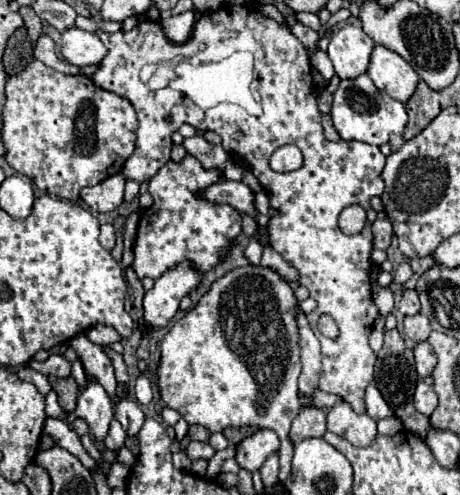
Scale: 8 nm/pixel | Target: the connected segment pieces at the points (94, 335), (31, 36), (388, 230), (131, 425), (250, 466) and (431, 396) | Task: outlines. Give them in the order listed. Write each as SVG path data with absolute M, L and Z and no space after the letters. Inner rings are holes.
M96 324L94 328L90 328L86 332L86 338L92 340L94 344L114 344L114 342L120 340L118 332L112 326L106 326L106 324Z
M30 6L20 8L20 16L24 20L24 26L20 32L14 32L10 36L10 42L6 44L4 58L2 58L6 76L20 74L34 60L34 56L32 56L34 46L42 34L42 22Z
M374 220L372 234L374 234L374 248L386 250L390 246L390 238L392 238L392 224L390 224L390 220Z
M118 386L118 396L120 396L120 404L116 404L116 408L114 408L116 410L116 420L122 424L126 434L130 438L134 438L140 432L146 416L140 410L140 406L134 400L130 400L128 390L124 386Z
M260 428L248 438L244 438L236 448L236 462L246 470L260 470L266 456L280 448L280 440L276 432L268 428Z
M418 382L416 392L414 392L414 408L418 412L422 412L424 416L430 416L434 412L436 404L438 404L438 398L436 398L434 390L426 382Z

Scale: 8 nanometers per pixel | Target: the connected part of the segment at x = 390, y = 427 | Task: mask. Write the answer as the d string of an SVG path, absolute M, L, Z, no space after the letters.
M384 418L378 422L378 434L386 434L386 436L396 436L404 430L402 420L400 418Z

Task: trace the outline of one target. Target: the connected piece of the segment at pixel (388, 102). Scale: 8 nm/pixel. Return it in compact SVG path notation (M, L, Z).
M362 74L352 80L342 80L334 92L332 104L332 122L342 140L358 140L374 146L388 142L390 134L402 134L408 122L408 114L402 102L390 98L386 92L378 90L368 74Z

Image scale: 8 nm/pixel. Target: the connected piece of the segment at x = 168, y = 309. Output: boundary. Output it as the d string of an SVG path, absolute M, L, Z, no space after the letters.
M180 262L176 268L162 274L154 288L144 296L144 318L140 324L146 328L164 328L176 314L184 294L194 290L204 274L192 270L190 262Z

